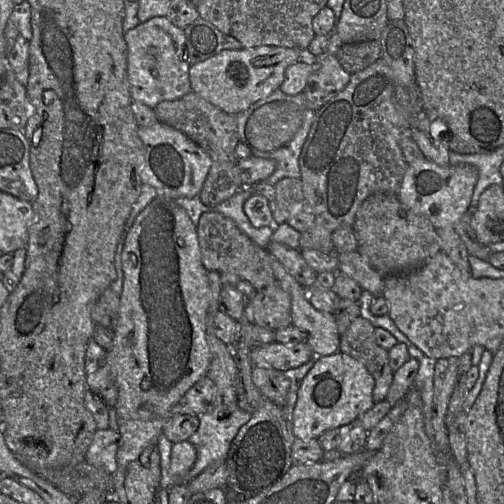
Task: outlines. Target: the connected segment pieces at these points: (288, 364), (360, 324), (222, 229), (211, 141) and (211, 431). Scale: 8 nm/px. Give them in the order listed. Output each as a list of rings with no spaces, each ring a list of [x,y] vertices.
[[[273,342],[252,347],[250,354],[253,366],[274,368],[282,372],[307,363],[313,355],[307,342],[286,344]]]
[[[363,316],[356,318],[340,335],[340,350],[362,362],[375,380],[373,401],[387,399],[394,372],[389,365],[388,351],[374,339],[374,327]]]
[[[210,210],[200,216],[196,228],[201,260],[207,272],[234,274],[241,280],[249,282],[256,292],[278,283],[271,267],[271,255],[267,249],[256,245],[231,219],[215,210]]]
[[[194,91],[176,100],[158,103],[154,112],[160,122],[184,133],[210,156],[212,165],[199,193],[203,204],[213,208],[245,187],[238,168],[239,159],[235,152],[237,144],[241,142],[236,115],[224,112]]]
[[[237,405],[235,410],[229,413],[229,417],[219,418],[214,408],[198,417],[199,427],[187,440],[195,446],[197,460],[185,476],[184,484],[188,484],[208,466],[225,462],[235,436],[251,419],[251,414]]]

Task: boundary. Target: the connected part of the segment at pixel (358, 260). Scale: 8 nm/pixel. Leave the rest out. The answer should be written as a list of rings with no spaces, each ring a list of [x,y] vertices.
[[[358,250],[337,253],[338,270],[354,279],[358,285],[374,297],[382,296],[384,278],[364,259]]]

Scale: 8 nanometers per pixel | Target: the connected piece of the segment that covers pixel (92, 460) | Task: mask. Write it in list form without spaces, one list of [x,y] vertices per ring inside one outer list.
[[[110,428],[98,429],[85,455],[85,461],[113,475],[117,467],[117,451],[120,439],[120,434]]]

